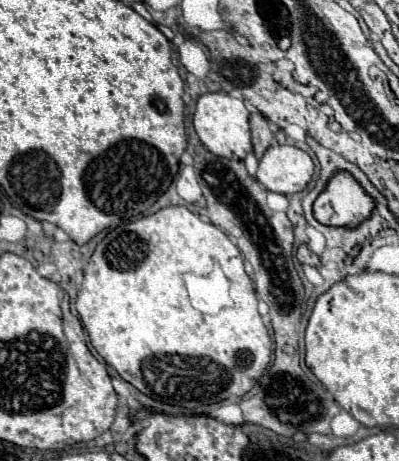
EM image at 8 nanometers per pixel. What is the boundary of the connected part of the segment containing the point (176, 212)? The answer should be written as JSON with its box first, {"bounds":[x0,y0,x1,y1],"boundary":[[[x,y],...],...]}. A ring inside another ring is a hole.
{"bounds":[76,207,272,409],"boundary":[[[164,207],[164,209],[160,209],[148,217],[118,225],[116,229],[108,231],[108,235],[98,243],[96,251],[92,253],[92,257],[84,269],[84,283],[78,291],[76,311],[80,315],[84,329],[90,335],[92,347],[98,351],[98,355],[110,367],[114,367],[118,371],[118,375],[124,381],[128,381],[130,385],[134,385],[138,391],[142,391],[148,397],[160,399],[160,401],[170,403],[170,405],[180,405],[186,409],[196,409],[202,405],[224,401],[224,399],[242,397],[244,393],[248,393],[254,387],[256,379],[268,367],[270,355],[272,355],[272,341],[270,341],[268,329],[264,327],[262,317],[258,313],[256,291],[254,291],[250,277],[244,271],[244,261],[242,261],[238,247],[218,227],[202,221],[198,215],[190,213],[186,207]]]}

